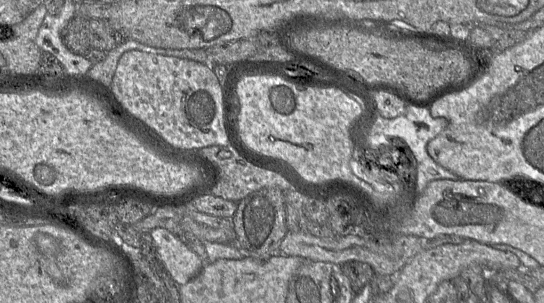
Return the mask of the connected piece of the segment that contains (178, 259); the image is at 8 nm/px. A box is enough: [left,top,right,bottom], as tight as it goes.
[150,227,204,285]

